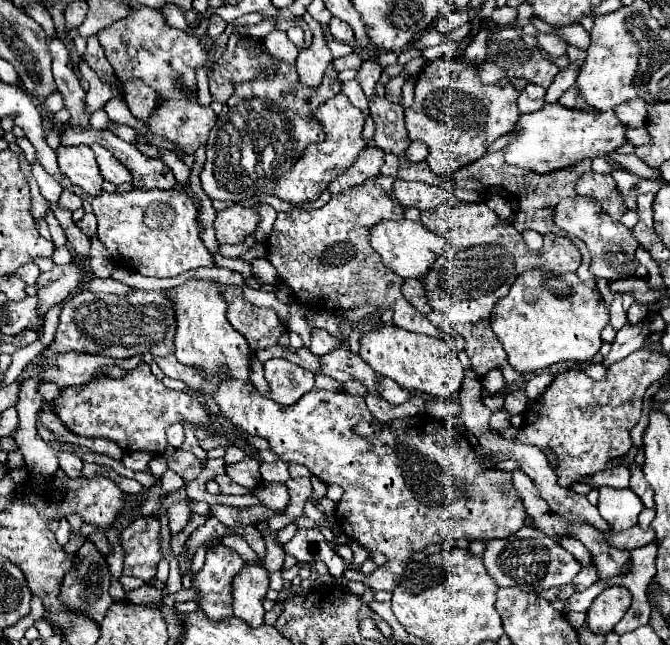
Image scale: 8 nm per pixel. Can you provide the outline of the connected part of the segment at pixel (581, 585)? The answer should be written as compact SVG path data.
M590 564L590 566L582 566L582 570L574 576L572 586L574 586L576 592L582 592L582 590L586 590L590 584L594 584L594 582L596 582L596 566Z

